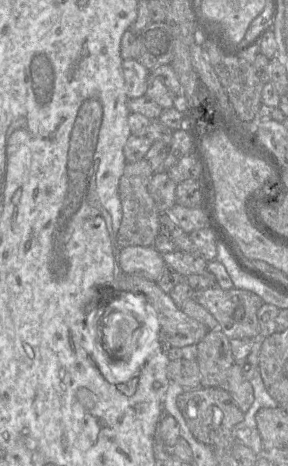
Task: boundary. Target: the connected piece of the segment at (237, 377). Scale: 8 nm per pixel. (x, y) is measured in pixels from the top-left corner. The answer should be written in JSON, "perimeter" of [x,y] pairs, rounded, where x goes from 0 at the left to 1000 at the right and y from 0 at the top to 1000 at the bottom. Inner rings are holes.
{"perimeter":[[[757,704],[722,710],[684,738],[694,824],[788,839],[851,886],[882,861],[882,839],[813,773],[799,732]]]}

